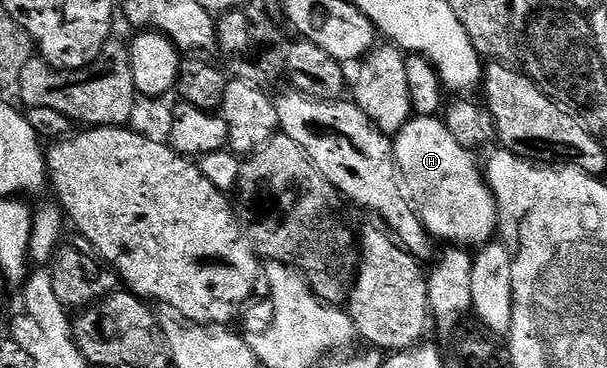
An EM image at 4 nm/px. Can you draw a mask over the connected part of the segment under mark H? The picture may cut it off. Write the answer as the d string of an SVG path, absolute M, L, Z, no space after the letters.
M415 115L393 137L395 160L399 166L399 178L414 208L419 213L419 220L425 225L432 240L448 239L451 245L464 249L478 249L496 238L499 231L499 206L495 194L487 184L487 176L475 164L476 156L457 145L453 133L449 133L446 122L434 115Z

